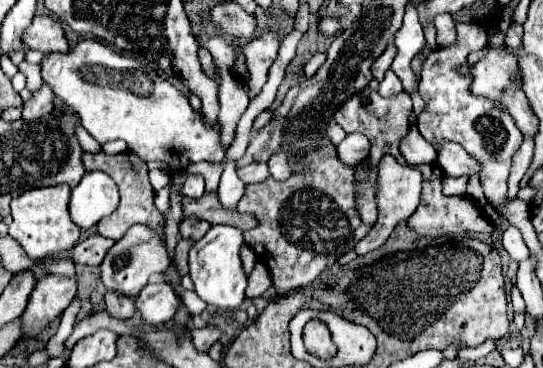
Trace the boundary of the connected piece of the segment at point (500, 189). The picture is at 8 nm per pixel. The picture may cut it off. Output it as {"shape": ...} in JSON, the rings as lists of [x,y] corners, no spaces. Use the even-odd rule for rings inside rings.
{"shape":[[[459,30],[455,44],[431,52],[429,58],[423,62],[419,94],[427,102],[427,108],[417,118],[417,128],[431,144],[437,144],[439,140],[461,144],[481,164],[481,184],[485,190],[485,198],[489,200],[489,204],[497,204],[507,198],[511,160],[523,142],[523,134],[501,104],[471,96],[471,78],[465,66],[465,32],[471,30]]]}

